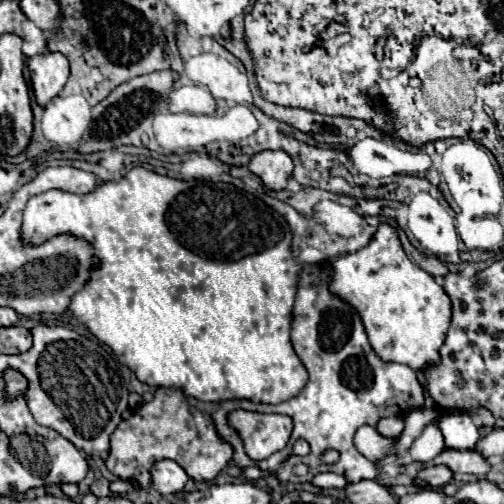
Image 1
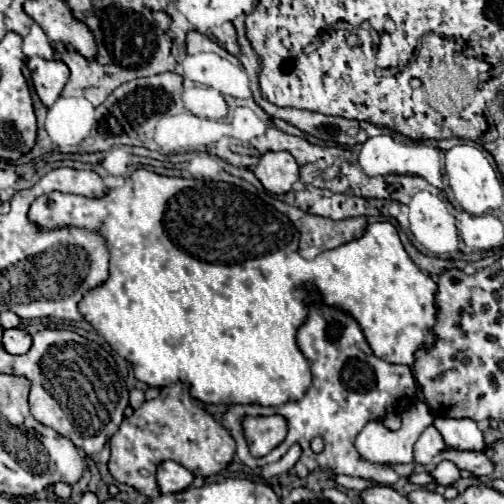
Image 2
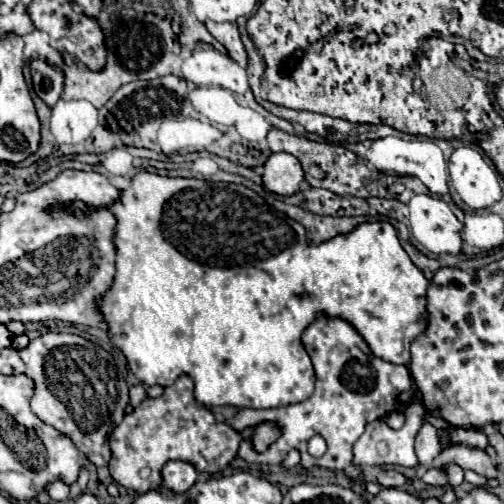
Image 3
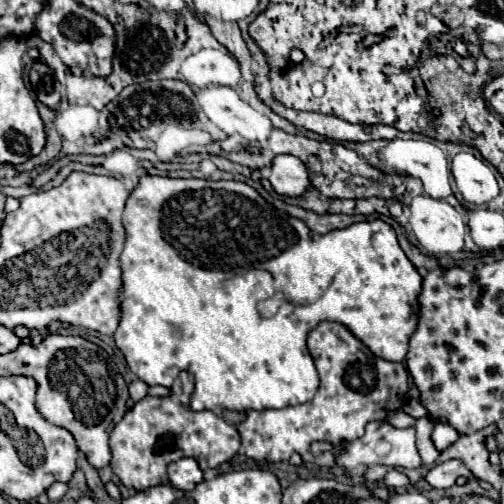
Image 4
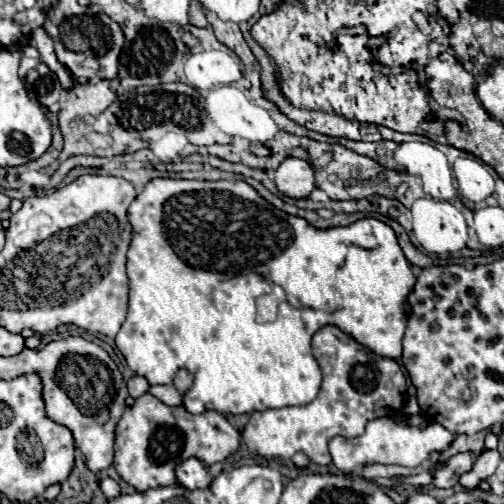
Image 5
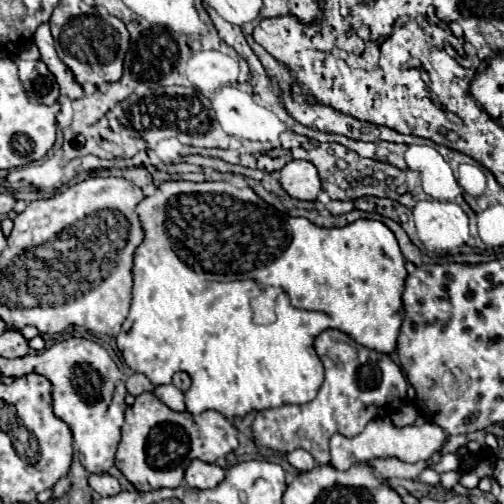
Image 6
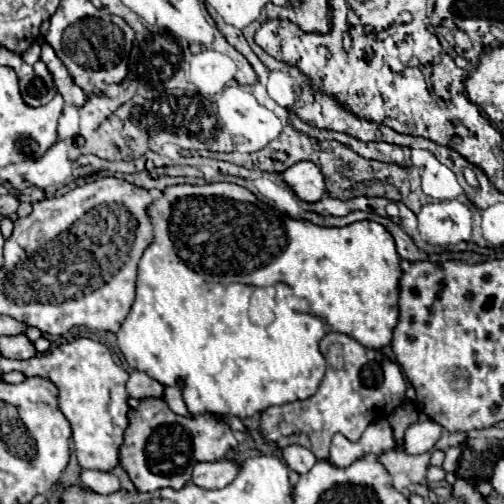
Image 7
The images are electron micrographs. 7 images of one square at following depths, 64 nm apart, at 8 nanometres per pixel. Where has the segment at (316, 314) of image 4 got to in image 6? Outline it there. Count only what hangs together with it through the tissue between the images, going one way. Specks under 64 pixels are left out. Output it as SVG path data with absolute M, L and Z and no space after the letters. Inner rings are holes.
M184 180L162 182L152 196L146 196L136 206L136 214L140 216L146 236L144 236L140 248L136 248L136 252L134 252L132 306L130 306L130 314L124 322L124 328L116 336L116 346L122 352L126 364L134 372L142 372L152 384L172 384L172 374L176 374L180 370L188 372L192 378L192 386L186 392L186 410L190 414L200 414L204 410L216 410L216 412L224 414L226 418L234 418L234 416L246 416L248 412L254 412L254 410L278 408L284 404L306 404L306 402L314 400L320 390L320 384L324 380L324 368L322 368L318 354L314 352L314 340L320 332L324 332L328 328L338 328L340 332L354 336L354 340L358 344L364 344L366 348L372 348L382 354L392 354L396 350L400 324L404 320L402 292L404 292L404 282L406 282L408 272L406 272L406 260L398 248L396 236L382 222L360 218L344 228L320 228L304 218L292 218L292 216L286 216L284 212L276 210L274 206L266 204L260 196L256 196L256 192L250 186L238 188L228 182L184 182ZM256 282L260 282L262 286L272 284L274 288L282 288L282 294L278 298L286 296L290 300L290 304L280 304L278 320L274 324L256 326L252 322L250 300L262 292L260 284L256 284Z

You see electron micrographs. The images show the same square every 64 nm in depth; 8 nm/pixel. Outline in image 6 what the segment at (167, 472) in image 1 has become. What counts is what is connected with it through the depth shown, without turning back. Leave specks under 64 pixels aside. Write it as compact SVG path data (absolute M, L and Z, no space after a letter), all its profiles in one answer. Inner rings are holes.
M192 460L188 468L184 470L184 482L190 488L206 490L206 488L216 488L224 478L224 468L202 462L202 460Z

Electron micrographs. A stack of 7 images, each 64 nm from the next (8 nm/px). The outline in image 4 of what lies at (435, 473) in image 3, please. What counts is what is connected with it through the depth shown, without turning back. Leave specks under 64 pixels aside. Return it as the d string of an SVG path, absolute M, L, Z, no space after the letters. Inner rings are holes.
M448 460L442 464L436 464L434 468L428 470L428 474L424 476L424 480L434 486L434 488L450 488L454 486L458 476L466 476L470 470L464 468L464 464L460 460Z

